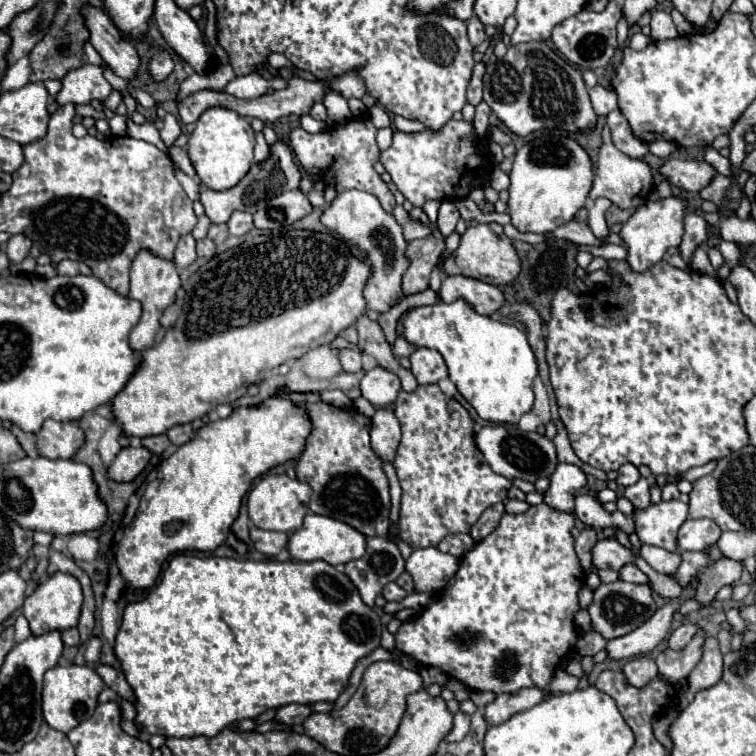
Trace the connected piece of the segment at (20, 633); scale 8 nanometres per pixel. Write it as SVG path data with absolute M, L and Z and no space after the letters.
M19 614L19 616L17 616L17 620L15 620L15 642L25 640L27 636L31 636L29 622L27 622L27 618L25 618L23 614Z

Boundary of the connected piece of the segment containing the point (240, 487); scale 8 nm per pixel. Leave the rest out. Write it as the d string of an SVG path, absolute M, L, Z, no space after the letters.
M279 390L277 394L265 398L259 406L239 406L231 412L231 416L209 422L195 430L195 436L187 444L179 446L177 452L161 462L159 488L155 490L155 496L139 506L139 512L135 514L133 522L119 542L115 558L125 582L137 590L151 588L167 556L179 550L209 552L221 546L227 540L229 528L239 514L241 500L251 488L253 480L287 460L299 458L303 454L303 444L307 442L309 434L311 420L307 416L307 408L297 406L285 390Z

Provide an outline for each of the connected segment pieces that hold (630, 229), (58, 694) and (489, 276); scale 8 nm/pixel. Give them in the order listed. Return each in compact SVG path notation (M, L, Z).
M667 196L657 202L645 202L641 204L635 214L623 224L621 236L627 242L627 252L629 252L629 266L635 272L645 272L651 268L655 262L663 260L667 248L679 246L683 238L683 218L687 212L687 200L681 196Z
M69 664L69 666L55 666L47 670L45 682L43 682L43 718L45 722L51 728L67 734L79 722L91 718L91 712L97 706L97 696L101 690L103 690L103 680L89 666Z
M497 222L473 224L461 236L459 248L447 258L447 262L443 264L443 270L445 270L445 274L463 274L463 276L483 280L493 286L505 286L519 276L521 260L519 260L519 254L515 250L513 242L503 232L501 224L497 224Z

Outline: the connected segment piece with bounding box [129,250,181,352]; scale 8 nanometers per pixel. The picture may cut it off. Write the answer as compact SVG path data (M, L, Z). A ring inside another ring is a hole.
M139 250L139 254L135 256L135 260L131 264L131 290L129 290L129 296L143 304L143 314L141 314L141 320L133 328L131 338L129 338L133 350L141 352L143 348L153 346L153 338L155 338L155 332L159 328L159 316L161 316L163 308L167 308L167 304L173 304L175 292L179 290L179 286L181 286L181 278L179 278L179 272L177 272L177 266L175 266L173 260L161 258L157 254L153 254L151 250Z

